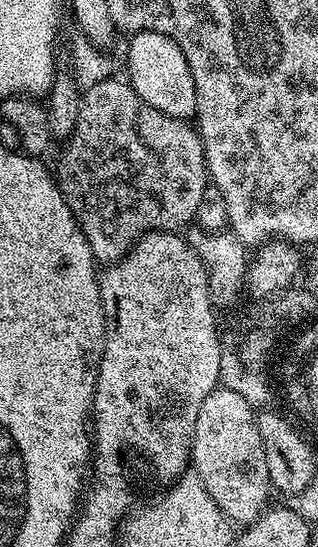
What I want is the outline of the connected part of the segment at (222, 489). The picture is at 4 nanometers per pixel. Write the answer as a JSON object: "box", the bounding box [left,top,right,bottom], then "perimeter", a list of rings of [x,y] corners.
{"box":[190,387,273,527],"perimeter":[[[218,387],[210,395],[206,395],[206,403],[202,403],[202,411],[198,411],[198,423],[192,444],[190,465],[202,479],[210,499],[214,499],[214,503],[229,522],[241,521],[241,526],[244,527],[260,520],[261,513],[265,512],[269,504],[268,493],[273,492],[270,471],[266,467],[266,451],[262,451],[262,439],[256,426],[257,416],[257,410],[252,409],[237,392]]]}

